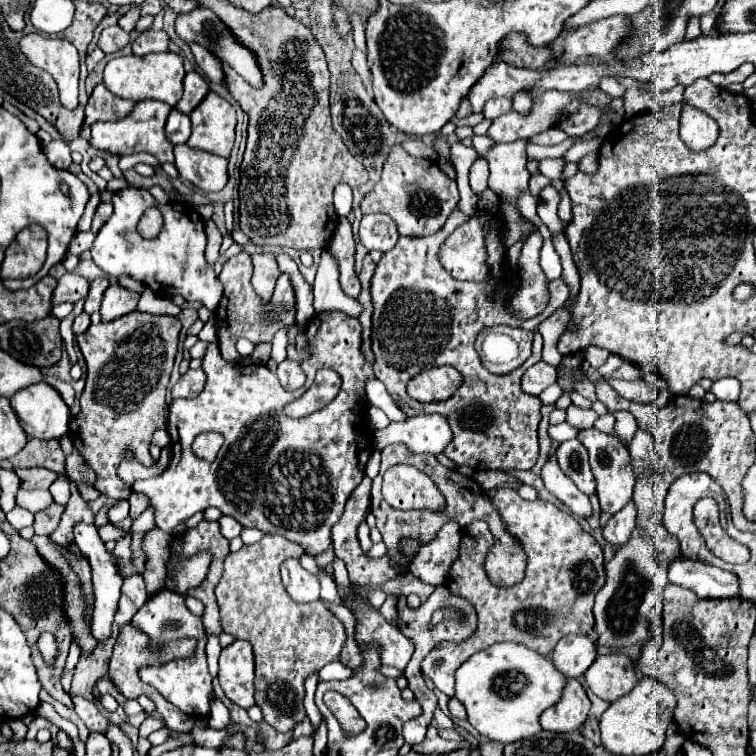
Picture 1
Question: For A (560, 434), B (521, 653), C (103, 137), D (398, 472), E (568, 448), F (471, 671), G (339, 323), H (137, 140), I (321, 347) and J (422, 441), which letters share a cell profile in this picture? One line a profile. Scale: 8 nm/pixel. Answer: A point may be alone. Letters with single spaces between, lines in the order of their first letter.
A
B F
C H
D
E
G I
J

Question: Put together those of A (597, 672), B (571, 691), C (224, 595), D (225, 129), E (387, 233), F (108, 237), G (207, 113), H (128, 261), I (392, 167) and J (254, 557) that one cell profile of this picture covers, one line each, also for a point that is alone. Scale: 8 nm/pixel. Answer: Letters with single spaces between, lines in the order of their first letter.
A
B
C J
D G
E
F H
I

